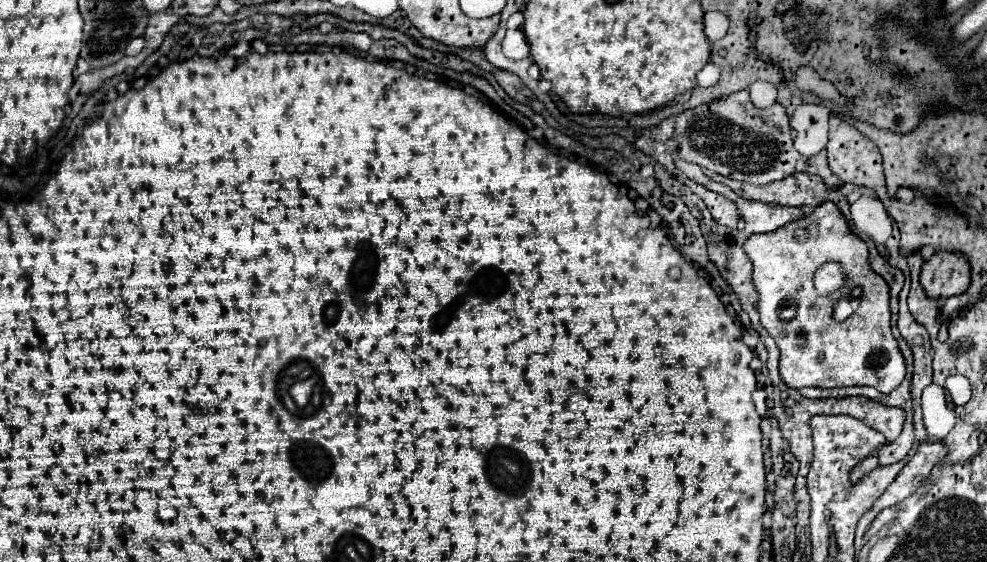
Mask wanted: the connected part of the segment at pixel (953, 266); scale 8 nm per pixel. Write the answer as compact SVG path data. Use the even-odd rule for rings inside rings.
M936 251L922 265L920 283L928 297L946 299L962 295L970 285L970 265L962 253Z

